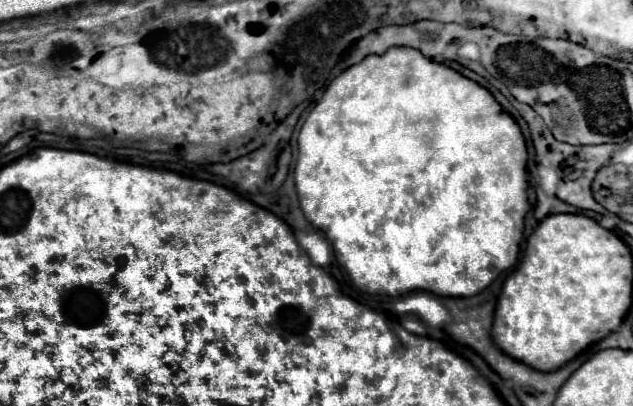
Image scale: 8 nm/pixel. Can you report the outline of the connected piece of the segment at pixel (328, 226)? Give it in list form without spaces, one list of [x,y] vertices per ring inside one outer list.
[[[396,46],[382,56],[366,56],[362,62],[344,70],[326,88],[322,100],[312,108],[298,134],[298,162],[294,168],[294,182],[300,208],[306,220],[322,230],[332,242],[334,256],[344,266],[356,288],[370,294],[404,296],[414,290],[426,290],[436,296],[474,296],[482,292],[502,272],[514,268],[518,262],[524,216],[528,212],[528,174],[526,174],[526,142],[510,114],[494,100],[494,96],[480,84],[464,78],[456,70],[424,58],[414,48]]]

